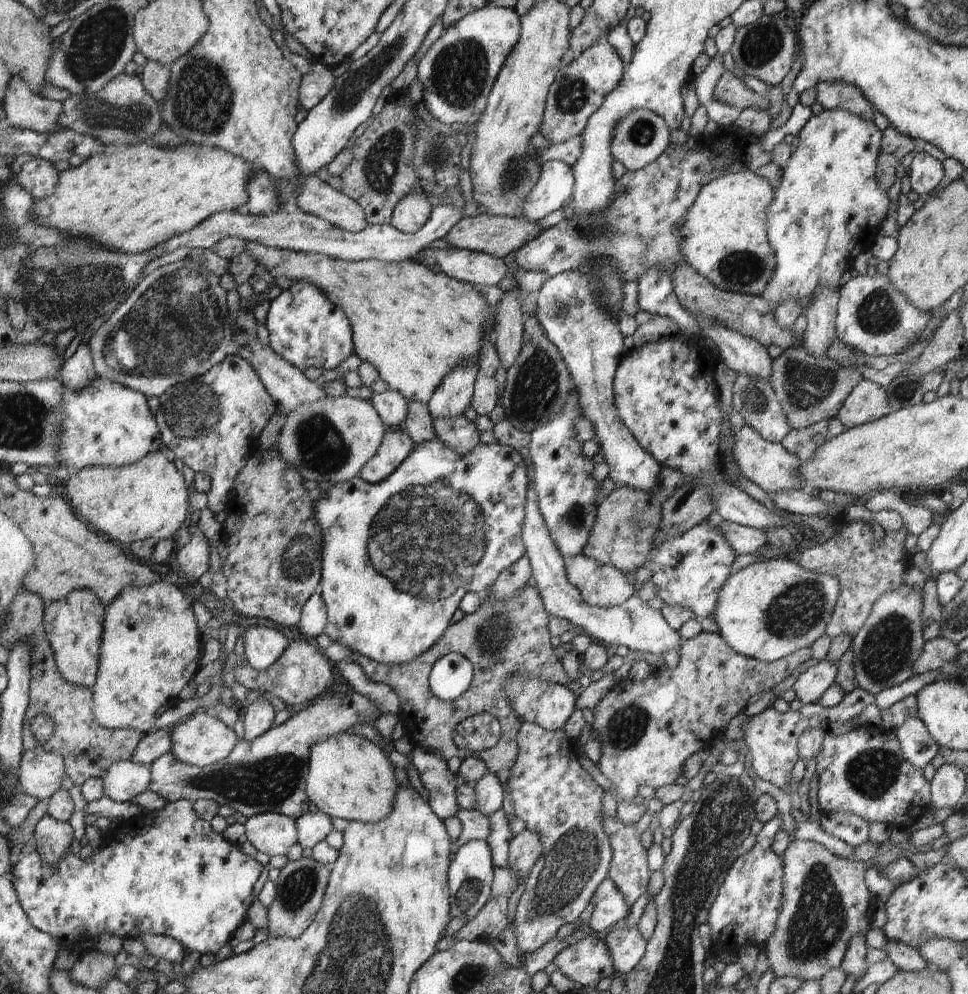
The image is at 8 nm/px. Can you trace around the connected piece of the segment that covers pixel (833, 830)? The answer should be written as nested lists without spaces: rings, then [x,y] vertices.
[[[820,808],[818,824],[829,835],[845,842],[853,849],[868,840],[869,824],[851,812],[824,811]]]

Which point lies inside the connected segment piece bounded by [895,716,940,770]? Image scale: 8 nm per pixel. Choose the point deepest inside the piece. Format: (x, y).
(918, 746)

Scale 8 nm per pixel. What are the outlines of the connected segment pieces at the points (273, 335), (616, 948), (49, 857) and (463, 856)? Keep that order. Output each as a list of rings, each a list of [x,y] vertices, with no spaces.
[[[307,280],[295,281],[271,300],[265,327],[269,332],[269,347],[301,371],[310,366],[330,370],[354,354],[353,332],[348,317]]]
[[[613,926],[602,938],[609,950],[616,974],[623,977],[640,962],[647,947],[647,940],[637,926]]]
[[[46,815],[35,826],[34,847],[52,871],[59,860],[70,852],[73,829],[69,822],[59,821]]]
[[[472,839],[463,844],[455,853],[456,858],[449,864],[447,881],[449,884],[449,913],[451,918],[473,919],[485,902],[491,897],[493,869],[492,857],[488,843],[483,840]]]

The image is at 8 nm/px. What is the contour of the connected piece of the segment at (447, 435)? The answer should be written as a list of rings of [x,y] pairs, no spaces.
[[[463,415],[448,418],[434,417],[432,422],[437,438],[459,455],[469,453],[480,443],[480,432],[475,423]]]

